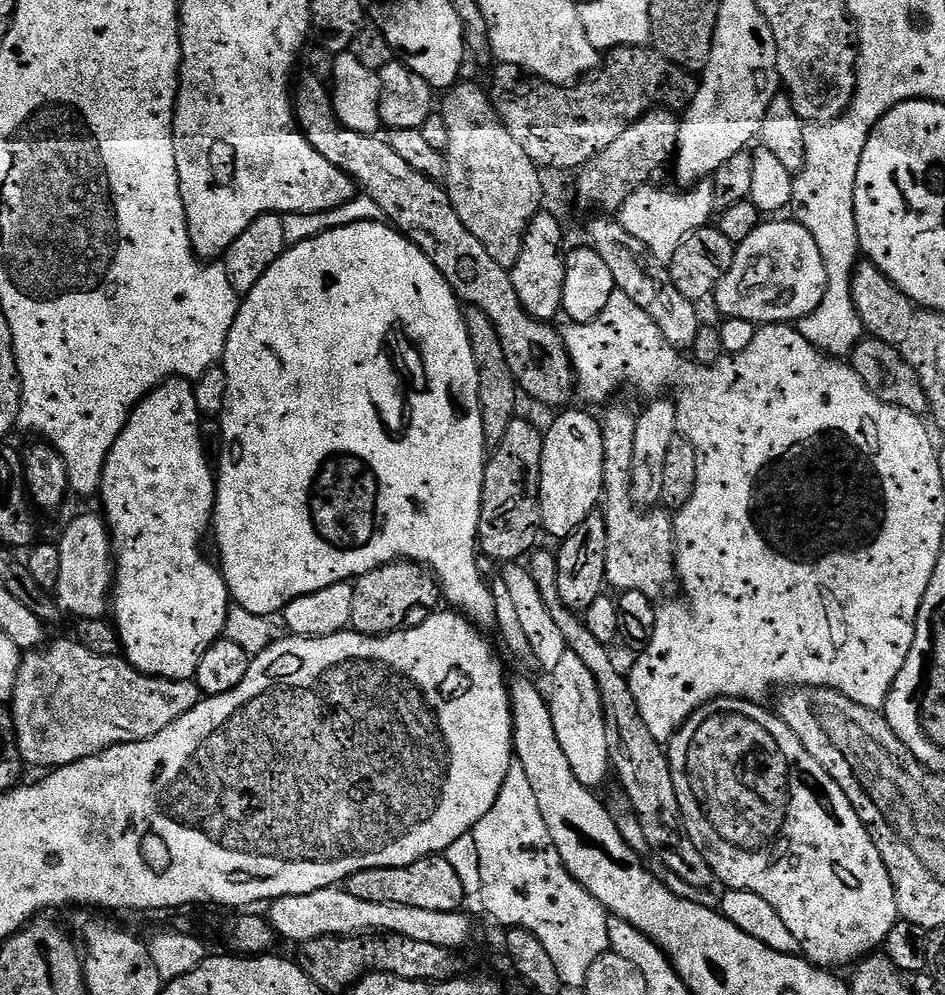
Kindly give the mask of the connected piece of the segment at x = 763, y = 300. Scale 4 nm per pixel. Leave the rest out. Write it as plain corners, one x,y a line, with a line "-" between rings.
772,218
762,222
736,250
730,270
714,293
716,308
724,318
746,318
746,322
787,324
806,318
822,302
826,286
826,262
818,251
818,242
795,219

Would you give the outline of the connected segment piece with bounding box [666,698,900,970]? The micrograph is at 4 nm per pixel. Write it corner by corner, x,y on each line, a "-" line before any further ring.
721,698
703,704
696,711
695,718
687,720
683,728
668,741
666,751
670,762
670,774
674,774
674,790
678,793
678,806
682,810
682,818
694,846
702,850
702,858
712,867
713,877
720,880
728,890
746,890
750,894
758,894
758,898
766,898
770,906
786,922
790,934
798,938
800,952
813,964
825,970
840,970
843,964
855,965
861,958
875,953
884,943
884,939
890,934
890,930
896,925
900,911
896,905
896,891
892,885
890,874
870,838
868,828
858,818
854,806
850,806
850,798
842,794
842,786
810,758
806,746
798,742
794,730
786,726
786,722
780,720
775,711
764,709
765,705
751,700
729,700

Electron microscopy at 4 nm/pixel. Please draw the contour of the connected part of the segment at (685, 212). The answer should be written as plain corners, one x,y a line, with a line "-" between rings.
701,182
694,190
671,192
668,188
645,186
638,189
620,208
618,219
627,232
634,234
666,266
674,258
674,250
691,232
705,227
714,209
714,188
711,183

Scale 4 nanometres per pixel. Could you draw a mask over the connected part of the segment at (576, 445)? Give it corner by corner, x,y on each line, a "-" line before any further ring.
564,410
559,413
560,416
553,422
544,432
544,445
542,446
542,470
540,471
540,522
545,533
556,539
556,542
562,542
570,534
574,534
574,530
578,530
578,526
582,526
582,522
586,522
586,518
590,513
597,511
598,505
601,503
604,495
604,443
602,442
602,430
600,429
601,421
596,420
588,412
568,412
572,410

